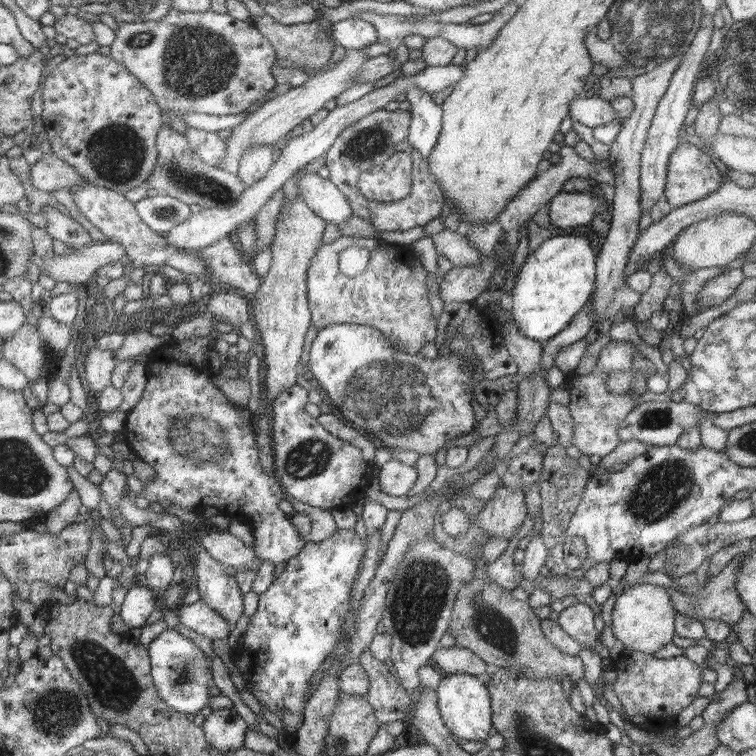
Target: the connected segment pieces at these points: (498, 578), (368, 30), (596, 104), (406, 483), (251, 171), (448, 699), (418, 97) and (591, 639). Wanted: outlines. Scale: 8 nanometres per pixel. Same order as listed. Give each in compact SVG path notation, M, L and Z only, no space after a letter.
M528 516L516 536L513 536L508 542L504 553L494 562L489 562L485 566L485 574L487 574L489 580L506 590L512 591L518 588L519 582L523 581L525 578L523 578L523 574L518 572L514 567L513 553L518 549L520 539L525 537L531 530L534 530L534 524L534 521Z
M358 17L328 25L331 38L344 49L363 50L377 42L377 30Z
M586 94L578 95L570 105L570 118L572 121L580 122L596 128L596 126L605 125L611 122L624 122L615 113L614 107L608 100L593 96L589 98Z
M392 458L380 466L377 477L382 492L390 496L407 496L417 481L417 470Z
M265 144L249 148L243 154L237 173L245 185L250 186L262 180L269 173L269 169L276 161L274 152L273 145Z
M443 674L435 691L442 721L454 738L470 741L488 740L493 728L492 696L479 677L472 674Z
M415 86L407 92L407 99L410 102L412 124L406 140L427 160L441 133L443 110L441 105L434 102L431 94Z
M581 599L578 604L569 606L555 615L555 618L568 636L571 636L581 646L594 647L606 662L609 660L610 651L598 642L600 633L594 627L596 615L586 604L586 599Z

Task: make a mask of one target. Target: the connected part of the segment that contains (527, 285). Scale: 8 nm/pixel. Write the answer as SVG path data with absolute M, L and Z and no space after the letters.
M556 235L548 238L534 250L534 254L528 255L516 278L516 284L512 294L512 318L513 322L524 336L528 335L538 342L546 342L556 337L561 330L570 326L570 322L577 317L590 300L590 294L594 290L594 276L597 276L596 250L592 248L590 240L584 236Z

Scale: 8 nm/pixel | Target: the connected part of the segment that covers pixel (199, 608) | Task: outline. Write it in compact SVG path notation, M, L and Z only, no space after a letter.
M202 599L182 606L178 610L179 621L210 640L227 638L233 626L215 610L212 610Z

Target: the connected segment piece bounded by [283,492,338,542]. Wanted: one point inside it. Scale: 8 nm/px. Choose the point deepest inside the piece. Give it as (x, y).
(323, 525)

